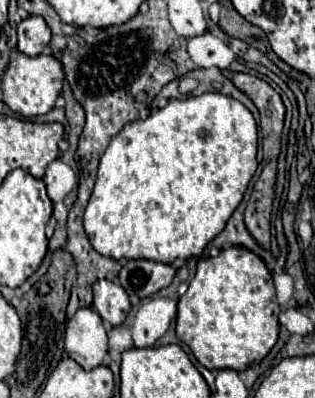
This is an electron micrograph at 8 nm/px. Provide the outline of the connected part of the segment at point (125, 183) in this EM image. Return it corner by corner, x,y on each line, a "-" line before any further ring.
205,92
169,104
145,120
135,120
109,142
99,160
97,182
85,208
83,226
93,248
115,260
147,258
171,264
175,258
201,256
205,246
225,228
229,216
257,170
257,124
239,100

